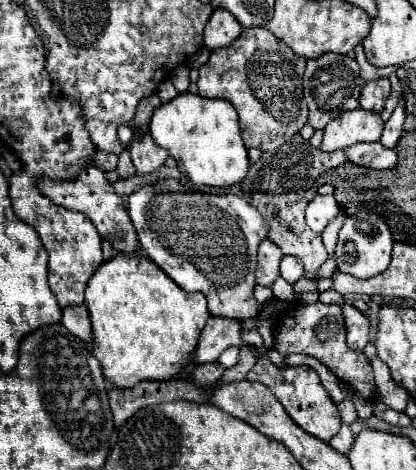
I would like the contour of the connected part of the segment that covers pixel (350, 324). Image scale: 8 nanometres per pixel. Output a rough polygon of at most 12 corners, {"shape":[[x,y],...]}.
{"shape":[[353,305],[343,307],[347,345],[363,351],[369,319]]}

